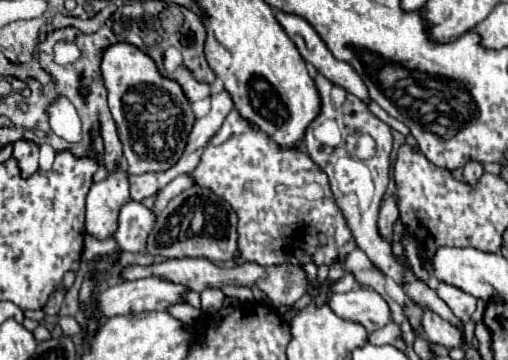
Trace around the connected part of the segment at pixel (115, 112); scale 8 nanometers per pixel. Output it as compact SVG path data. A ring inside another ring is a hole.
M116 42L104 48L100 70L108 90L110 112L118 124L128 172L146 174L170 170L180 160L194 126L192 106L184 96L182 86L176 80L160 76L154 60L128 42Z

